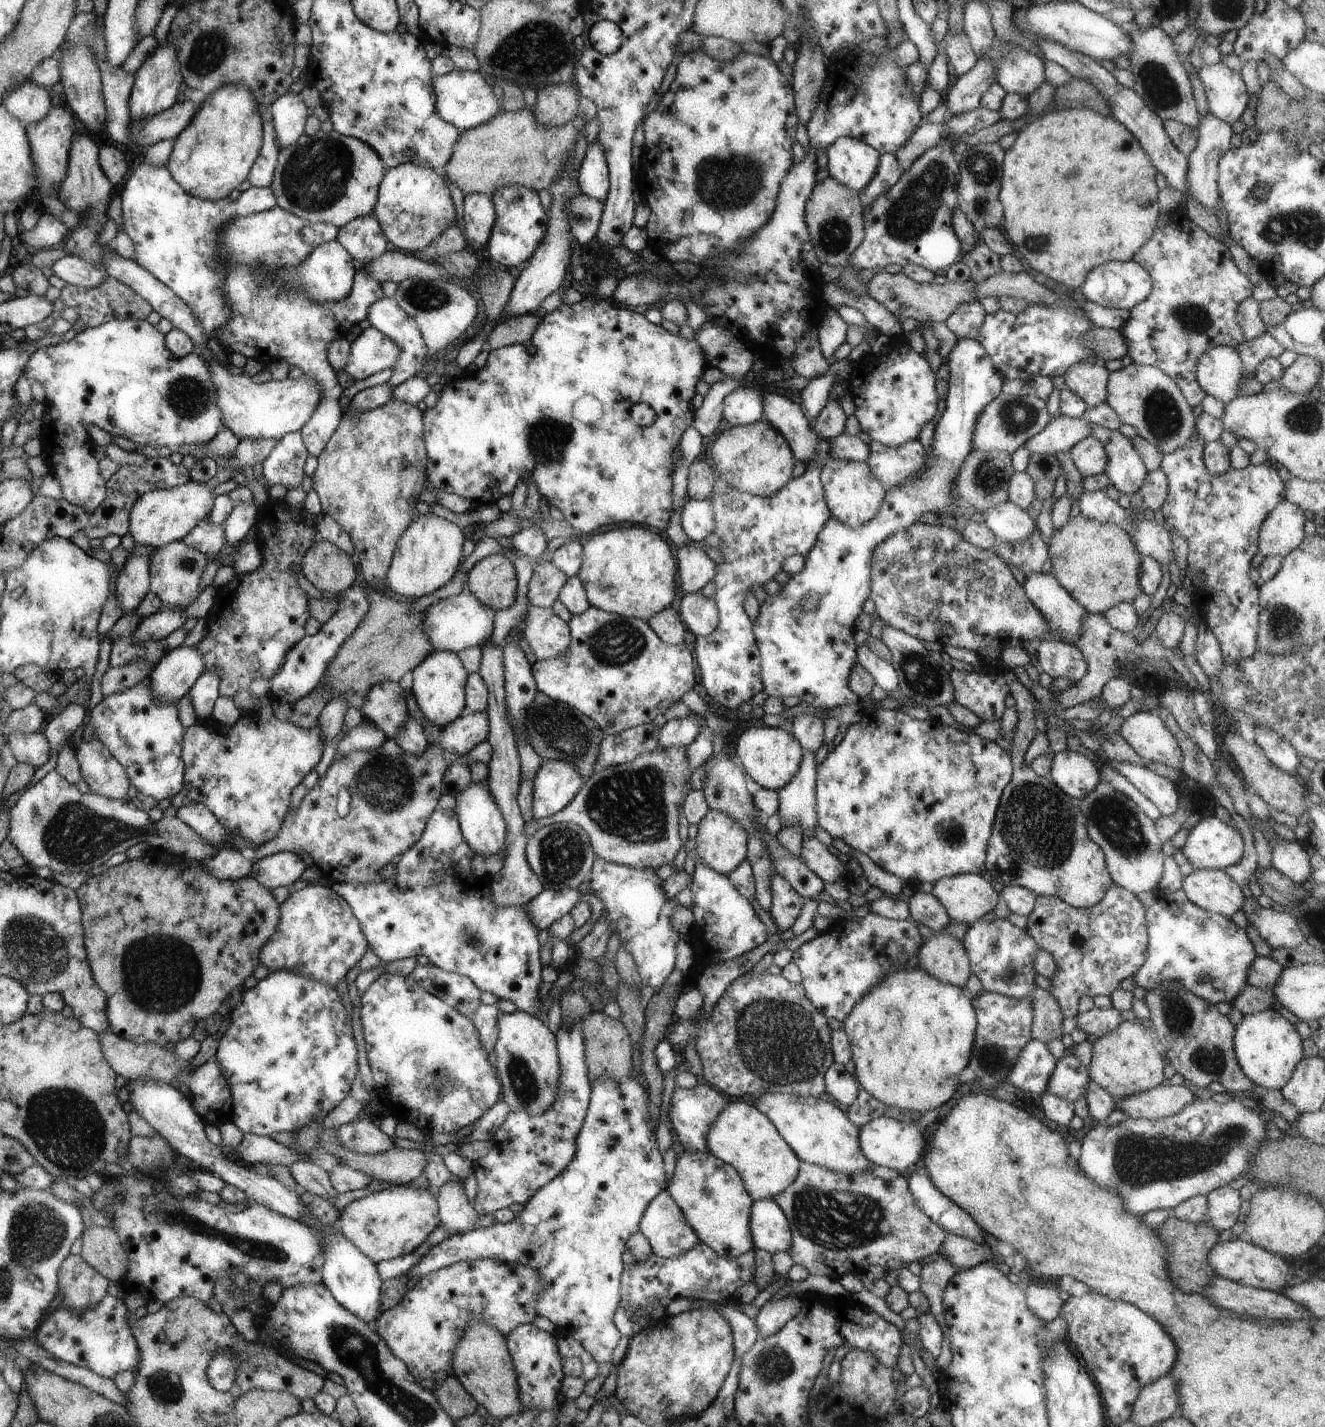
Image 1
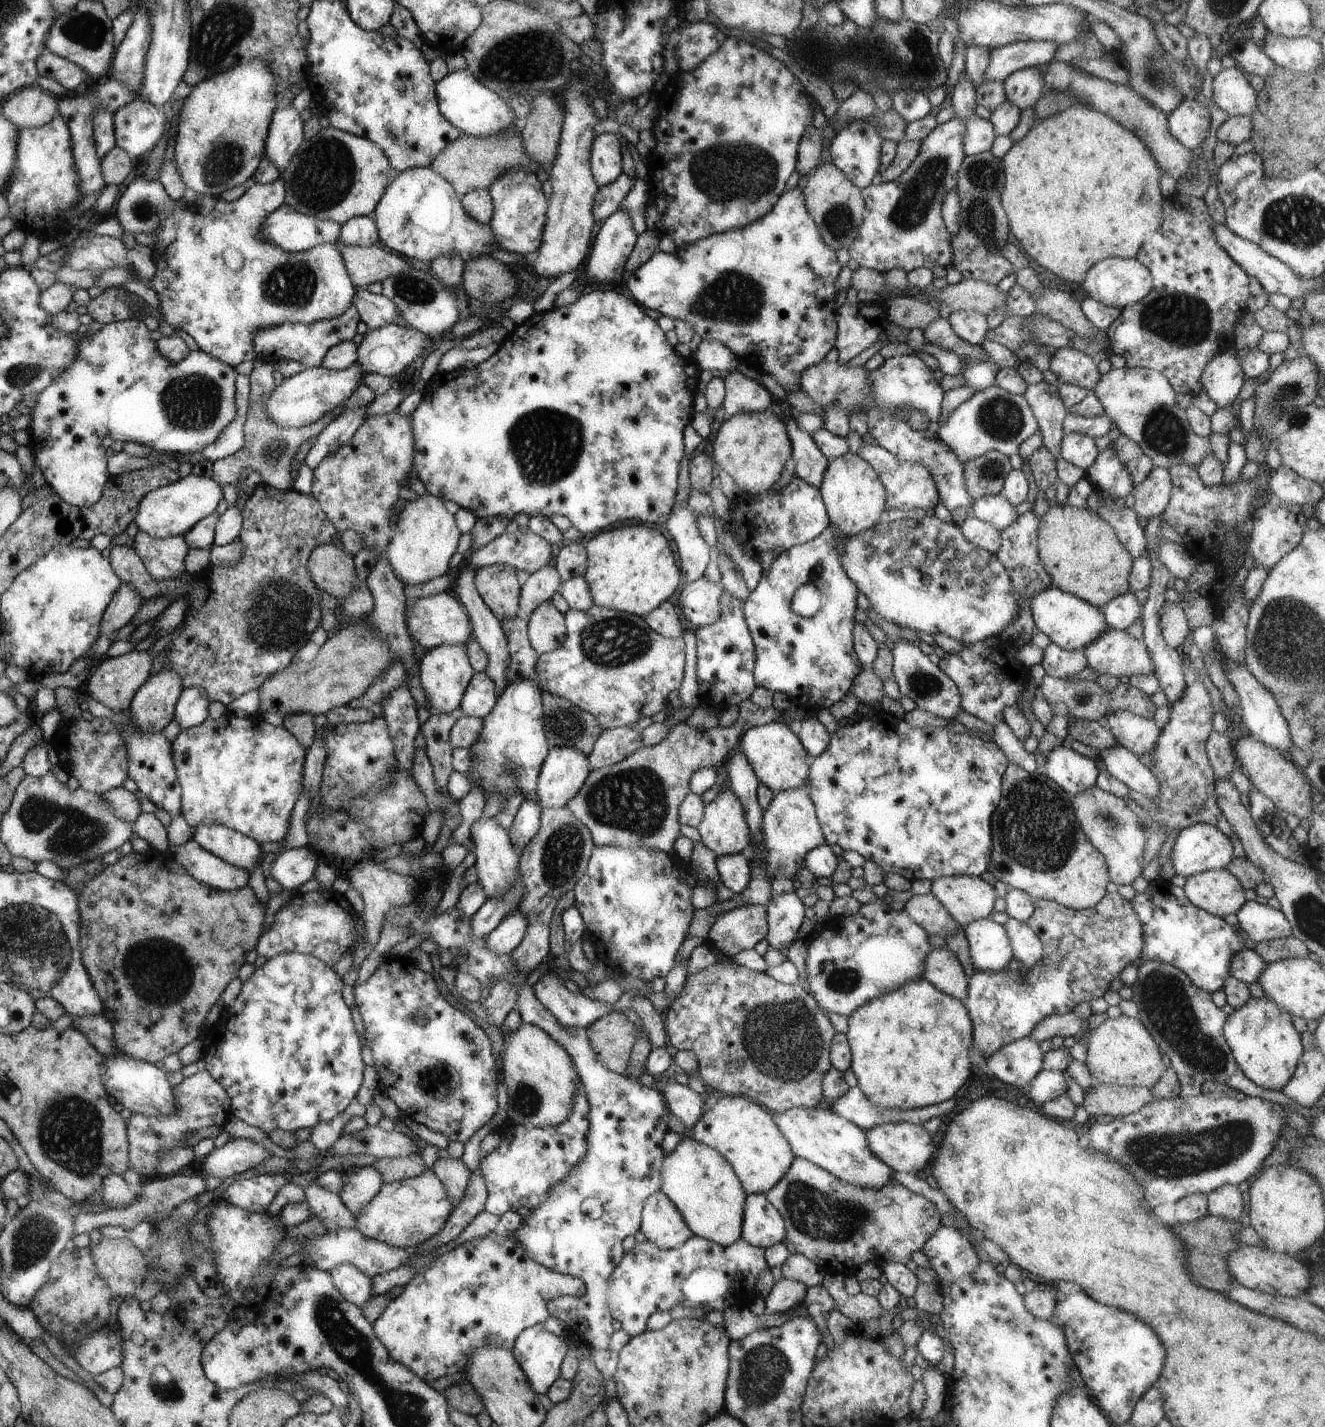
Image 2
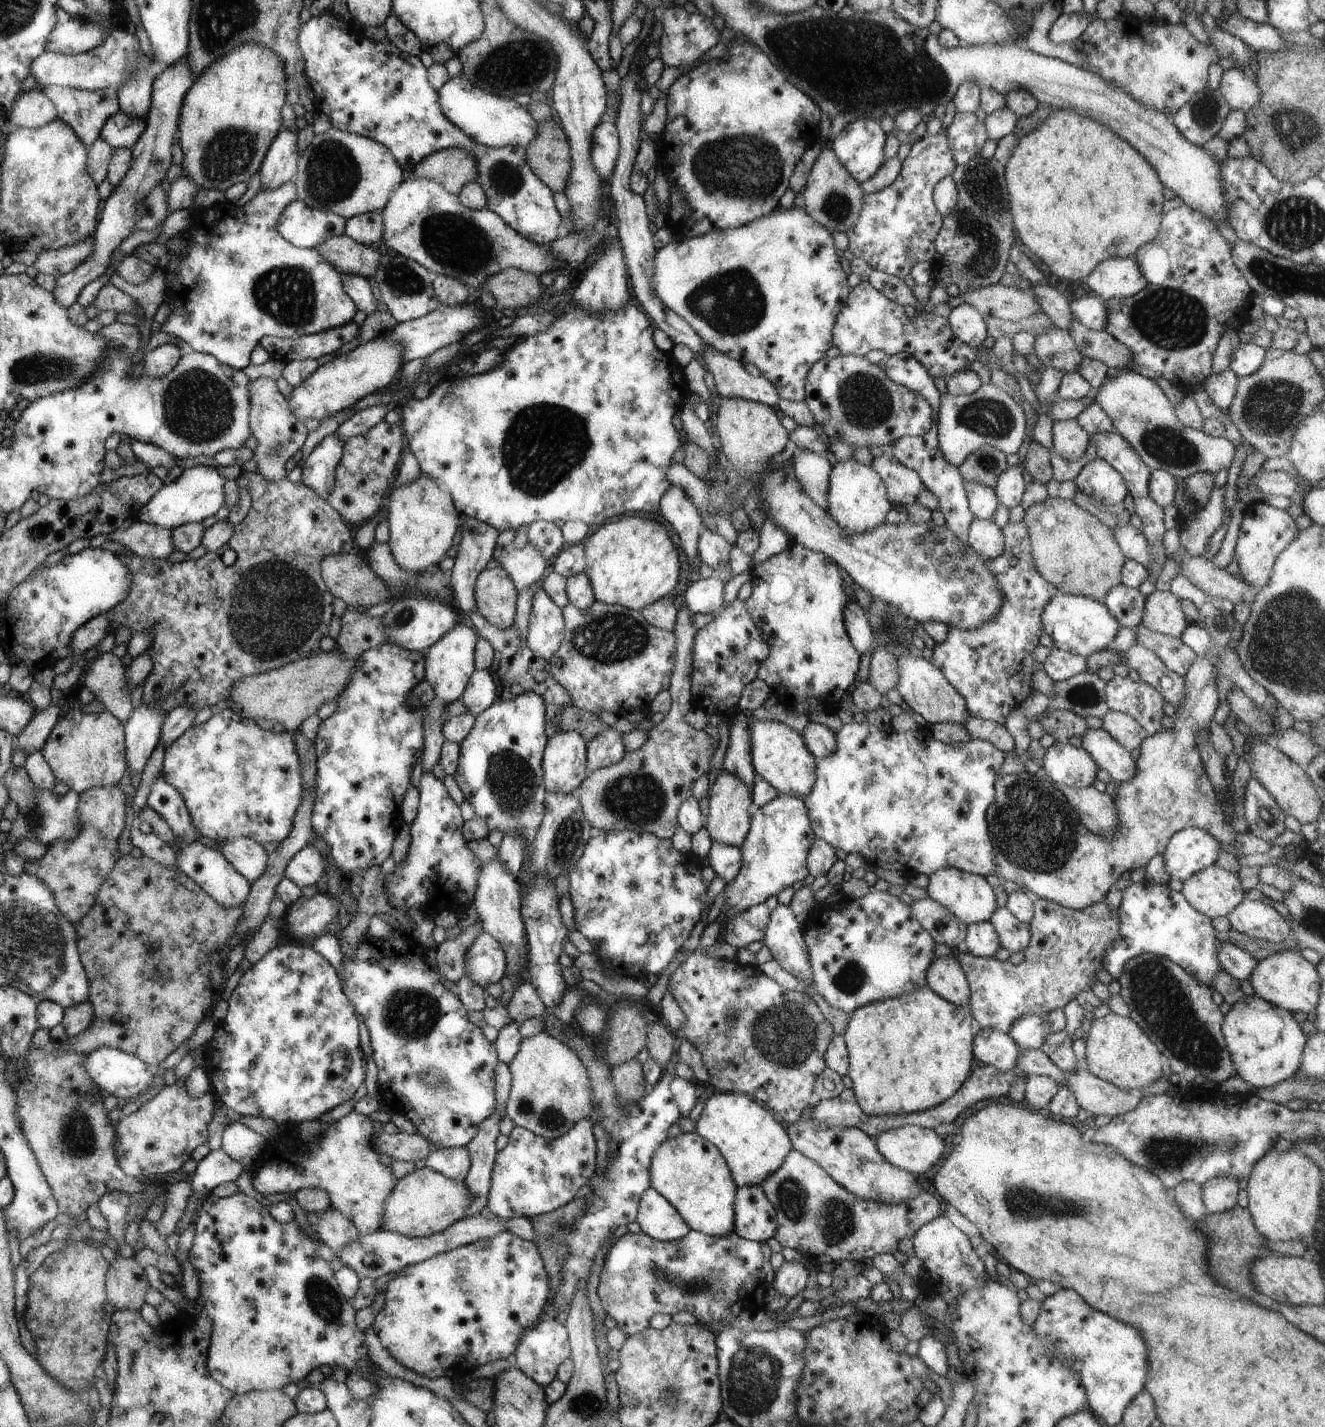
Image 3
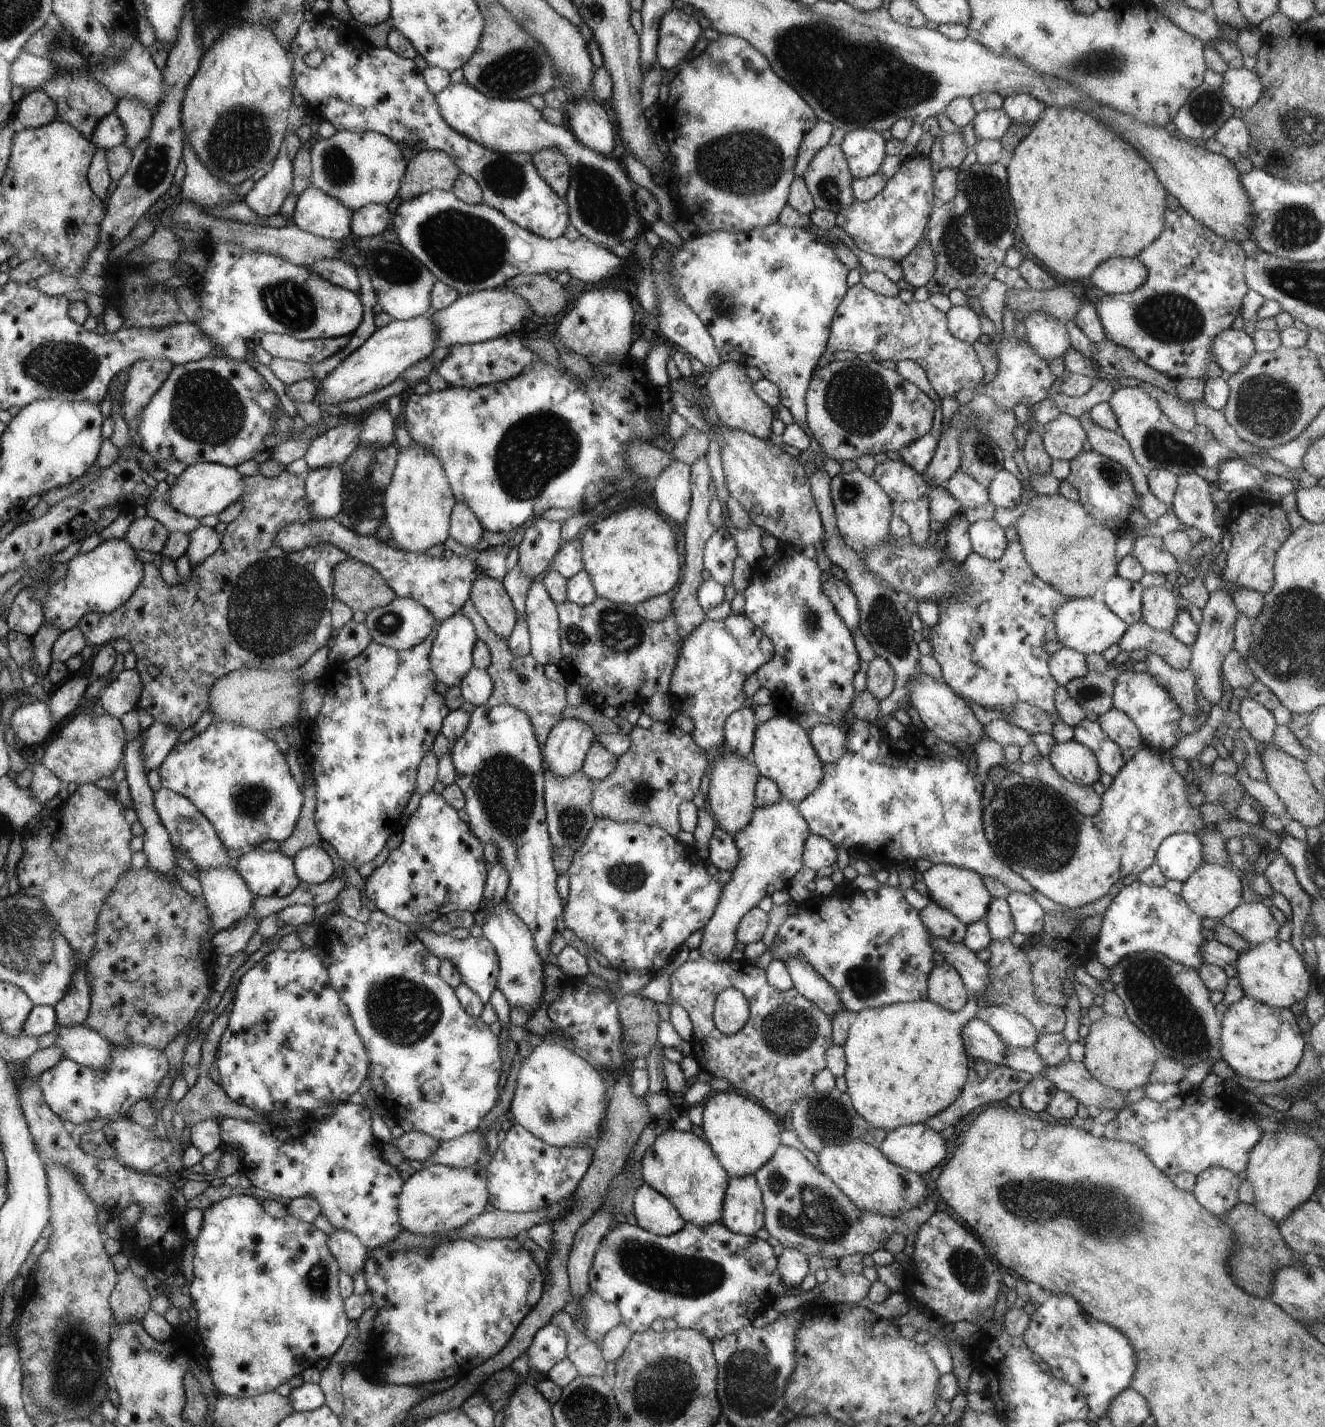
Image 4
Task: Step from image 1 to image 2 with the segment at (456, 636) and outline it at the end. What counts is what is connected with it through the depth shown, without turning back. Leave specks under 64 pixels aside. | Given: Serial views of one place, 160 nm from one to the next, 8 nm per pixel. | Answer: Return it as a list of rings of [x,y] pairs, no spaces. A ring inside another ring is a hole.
[[[445,590],[436,595],[425,598],[413,599],[412,603],[406,606],[407,630],[411,639],[424,646],[425,650],[435,649],[440,645],[460,644],[468,642],[471,629],[471,619],[456,595],[451,590]]]

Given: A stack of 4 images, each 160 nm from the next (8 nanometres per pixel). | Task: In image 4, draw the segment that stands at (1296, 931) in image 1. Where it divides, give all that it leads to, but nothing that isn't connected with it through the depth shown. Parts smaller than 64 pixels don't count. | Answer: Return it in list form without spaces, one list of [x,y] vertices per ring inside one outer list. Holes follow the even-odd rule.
[[[1242,902],[1231,913],[1224,915],[1220,923],[1231,928],[1251,946],[1276,937],[1279,930],[1270,909],[1261,902]]]

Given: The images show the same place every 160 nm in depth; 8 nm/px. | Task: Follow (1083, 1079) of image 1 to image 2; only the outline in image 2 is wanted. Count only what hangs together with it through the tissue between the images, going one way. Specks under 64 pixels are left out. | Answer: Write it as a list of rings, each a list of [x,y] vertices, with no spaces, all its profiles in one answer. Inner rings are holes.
[[[1042,1069],[1028,1086],[1030,1098],[1041,1106],[1047,1101],[1067,1092],[1067,1080],[1070,1078],[1065,1071]]]

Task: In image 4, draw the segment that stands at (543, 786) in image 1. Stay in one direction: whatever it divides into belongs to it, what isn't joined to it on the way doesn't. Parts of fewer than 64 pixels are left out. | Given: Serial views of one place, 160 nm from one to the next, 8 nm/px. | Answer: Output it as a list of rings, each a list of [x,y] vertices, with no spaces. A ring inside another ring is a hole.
[[[563,718],[545,742],[542,750],[544,768],[563,777],[570,776],[583,768],[583,762],[595,741],[595,731],[587,722]]]

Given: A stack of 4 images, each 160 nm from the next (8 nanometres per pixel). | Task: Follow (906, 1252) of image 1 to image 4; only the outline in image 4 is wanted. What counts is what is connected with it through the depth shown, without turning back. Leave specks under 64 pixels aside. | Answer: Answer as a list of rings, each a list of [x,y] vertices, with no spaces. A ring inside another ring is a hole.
[[[780,1145],[752,1175],[762,1191],[764,1228],[768,1234],[779,1240],[784,1249],[796,1249],[807,1256],[840,1259],[856,1253],[870,1254],[884,1248],[882,1243],[894,1232],[905,1237],[916,1234],[917,1228],[936,1212],[936,1204],[929,1197],[918,1208],[896,1217],[860,1210],[801,1151],[789,1145]]]

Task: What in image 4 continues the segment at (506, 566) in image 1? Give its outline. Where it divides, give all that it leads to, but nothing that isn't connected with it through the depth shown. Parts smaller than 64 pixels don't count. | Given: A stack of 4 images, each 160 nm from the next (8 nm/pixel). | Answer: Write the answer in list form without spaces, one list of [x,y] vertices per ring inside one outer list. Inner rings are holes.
[[[480,576],[471,590],[471,601],[496,634],[507,639],[516,626],[515,605],[502,581]]]

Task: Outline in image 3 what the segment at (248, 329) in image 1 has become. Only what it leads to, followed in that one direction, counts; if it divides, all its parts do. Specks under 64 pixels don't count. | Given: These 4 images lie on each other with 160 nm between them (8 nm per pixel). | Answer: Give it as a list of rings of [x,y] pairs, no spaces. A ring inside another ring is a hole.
[[[297,198],[282,211],[278,230],[294,246],[314,249],[327,238],[346,234],[346,224],[347,219],[342,215],[312,208]],[[355,322],[338,329],[328,329],[322,333],[304,335],[297,339],[264,337],[260,346],[266,349],[270,358],[277,361],[303,361],[316,359],[336,352],[341,346],[357,336],[359,325]]]

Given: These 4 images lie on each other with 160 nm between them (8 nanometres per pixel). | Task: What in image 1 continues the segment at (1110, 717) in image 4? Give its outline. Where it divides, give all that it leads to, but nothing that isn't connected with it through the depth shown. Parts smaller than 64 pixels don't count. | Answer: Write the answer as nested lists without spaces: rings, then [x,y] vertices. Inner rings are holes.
[[[1158,712],[1134,713],[1124,719],[1119,733],[1144,762],[1160,762],[1181,771],[1182,750]]]

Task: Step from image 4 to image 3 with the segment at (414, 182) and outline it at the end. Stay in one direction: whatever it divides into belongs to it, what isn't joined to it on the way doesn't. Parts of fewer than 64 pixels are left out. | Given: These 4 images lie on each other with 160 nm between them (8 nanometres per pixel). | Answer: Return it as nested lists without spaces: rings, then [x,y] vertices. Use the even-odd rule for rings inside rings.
[[[444,149],[423,158],[411,175],[440,183],[449,192],[458,195],[467,182],[477,180],[479,172],[471,152],[464,149]]]

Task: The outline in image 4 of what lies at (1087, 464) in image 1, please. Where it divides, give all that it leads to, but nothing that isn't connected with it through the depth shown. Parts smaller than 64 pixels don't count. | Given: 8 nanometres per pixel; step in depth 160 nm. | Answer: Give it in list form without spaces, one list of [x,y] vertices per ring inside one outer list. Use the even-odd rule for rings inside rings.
[[[1060,413],[1041,429],[1041,437],[1046,452],[1056,460],[1070,462],[1084,448],[1086,431],[1078,418]]]

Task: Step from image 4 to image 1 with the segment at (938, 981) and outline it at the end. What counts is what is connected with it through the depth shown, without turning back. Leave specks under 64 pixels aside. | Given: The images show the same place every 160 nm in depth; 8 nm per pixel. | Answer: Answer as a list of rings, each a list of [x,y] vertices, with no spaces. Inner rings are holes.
[[[938,931],[924,942],[919,950],[917,966],[929,975],[963,990],[972,998],[972,993],[966,988],[966,982],[972,974],[970,959],[962,942],[951,935]]]

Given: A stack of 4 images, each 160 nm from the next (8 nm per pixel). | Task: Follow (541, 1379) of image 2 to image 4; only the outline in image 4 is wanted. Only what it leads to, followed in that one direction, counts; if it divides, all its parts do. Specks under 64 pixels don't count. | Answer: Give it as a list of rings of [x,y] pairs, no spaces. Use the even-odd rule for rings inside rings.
[[[548,1323],[544,1325],[535,1335],[532,1344],[525,1352],[528,1354],[529,1366],[537,1368],[547,1376],[547,1372],[558,1362],[566,1358],[566,1344],[564,1332],[560,1327]]]

